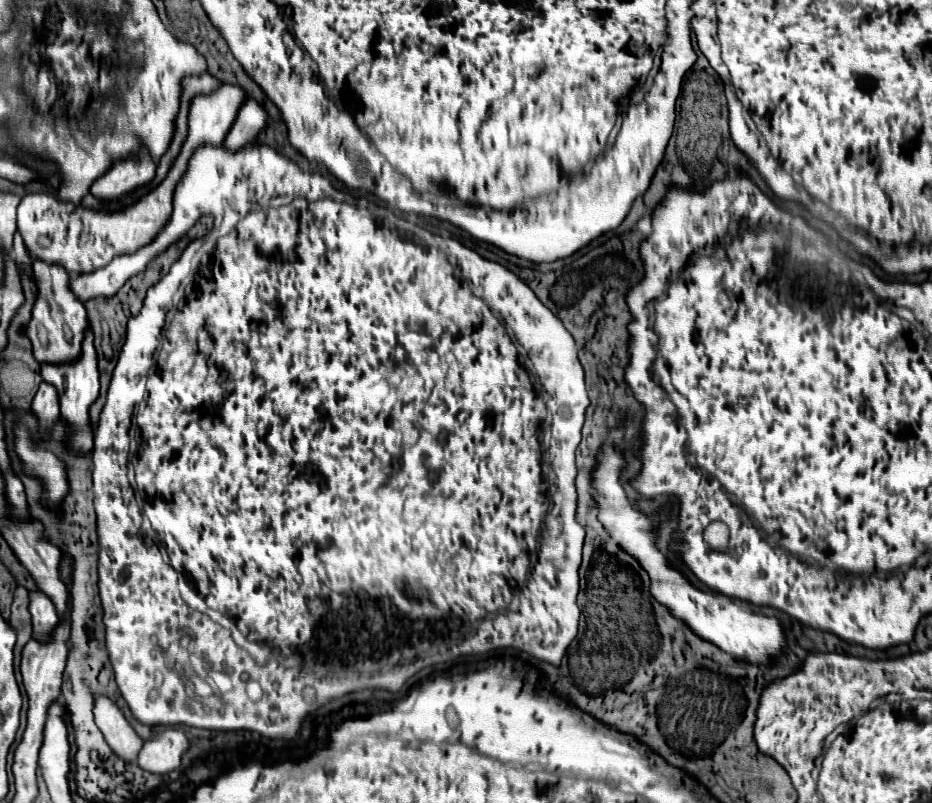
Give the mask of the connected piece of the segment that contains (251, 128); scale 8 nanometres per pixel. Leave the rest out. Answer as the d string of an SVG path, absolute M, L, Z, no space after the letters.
M248 98L240 108L234 126L230 128L224 146L230 150L240 150L242 146L256 142L258 134L266 126L268 126L268 112L254 98Z

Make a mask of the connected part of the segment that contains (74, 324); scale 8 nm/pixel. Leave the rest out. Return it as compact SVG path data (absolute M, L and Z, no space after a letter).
M34 260L34 278L38 286L38 300L34 304L32 320L26 332L32 340L36 360L40 364L68 364L78 360L88 330L88 318L84 304L78 302L78 298L68 288L68 272L62 266Z

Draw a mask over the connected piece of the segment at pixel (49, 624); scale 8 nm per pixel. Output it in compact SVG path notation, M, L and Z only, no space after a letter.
M40 588L30 590L30 614L32 614L32 624L34 624L34 638L46 640L50 630L58 624L58 614L56 608L52 608L52 602L40 592Z

